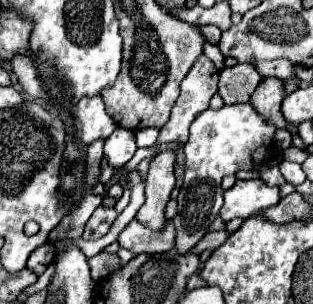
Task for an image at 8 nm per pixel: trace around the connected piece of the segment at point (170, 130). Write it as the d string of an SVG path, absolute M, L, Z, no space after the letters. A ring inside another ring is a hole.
M199 55L189 73L185 75L181 83L181 95L171 109L169 121L161 127L159 137L153 147L159 147L163 143L185 143L189 139L189 127L193 119L203 113L209 107L211 97L217 93L217 81L219 81L219 71L211 63L207 55Z

